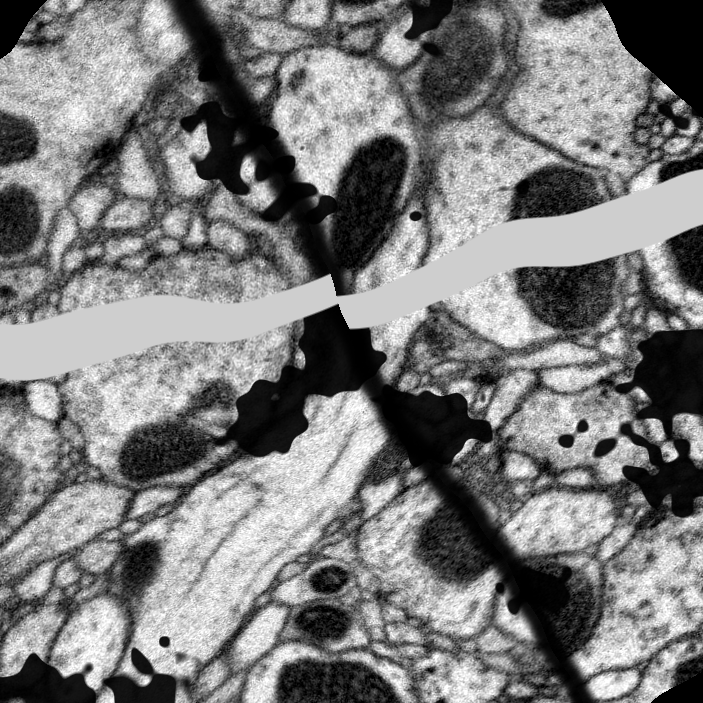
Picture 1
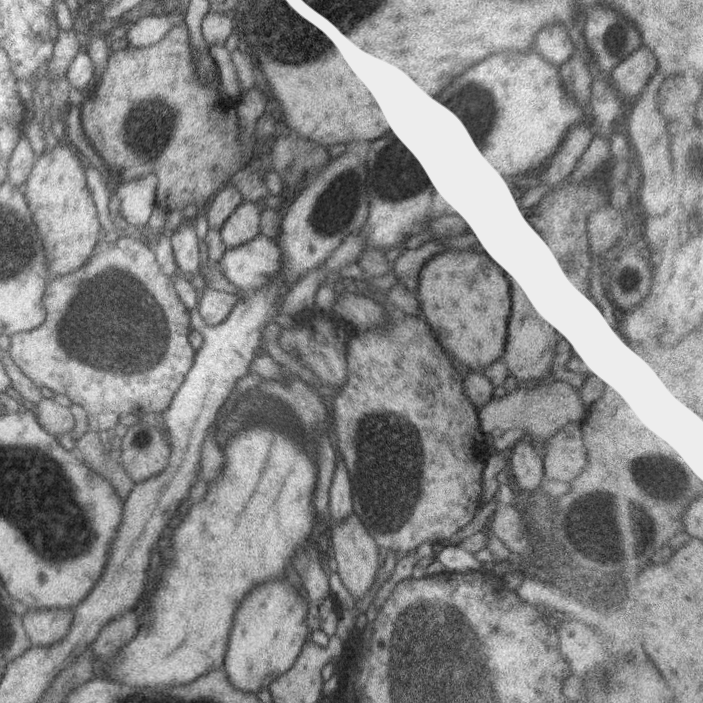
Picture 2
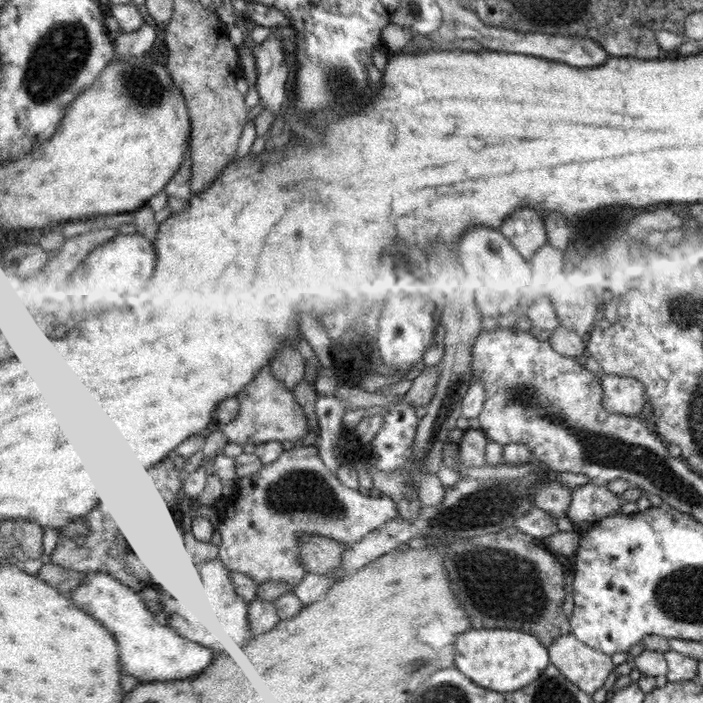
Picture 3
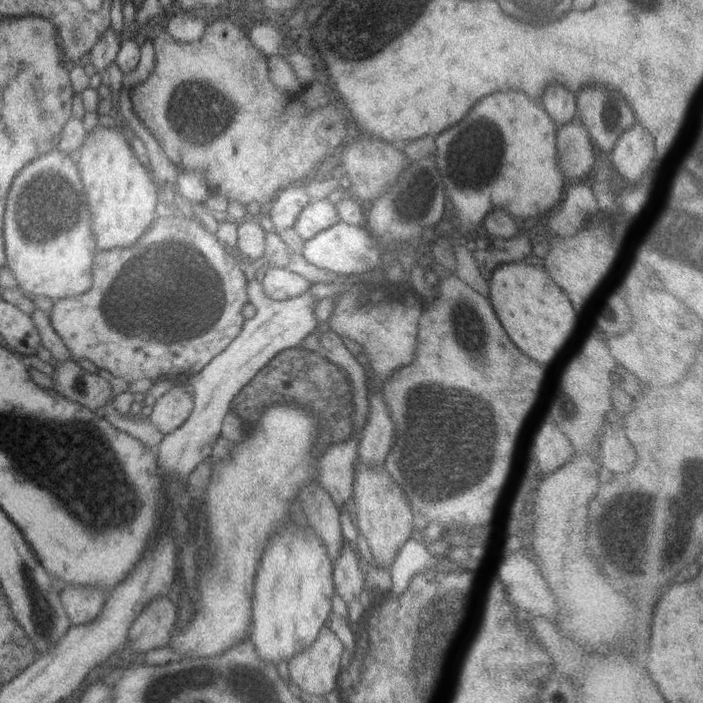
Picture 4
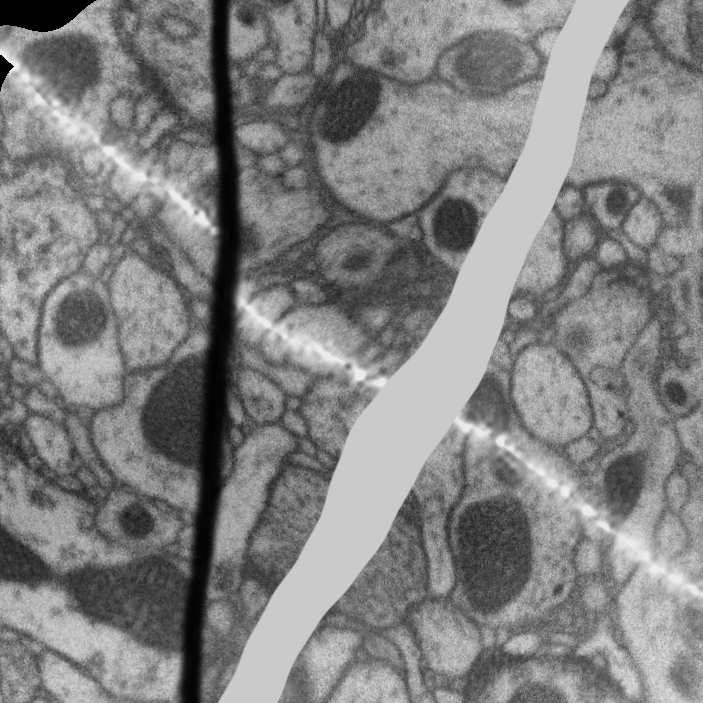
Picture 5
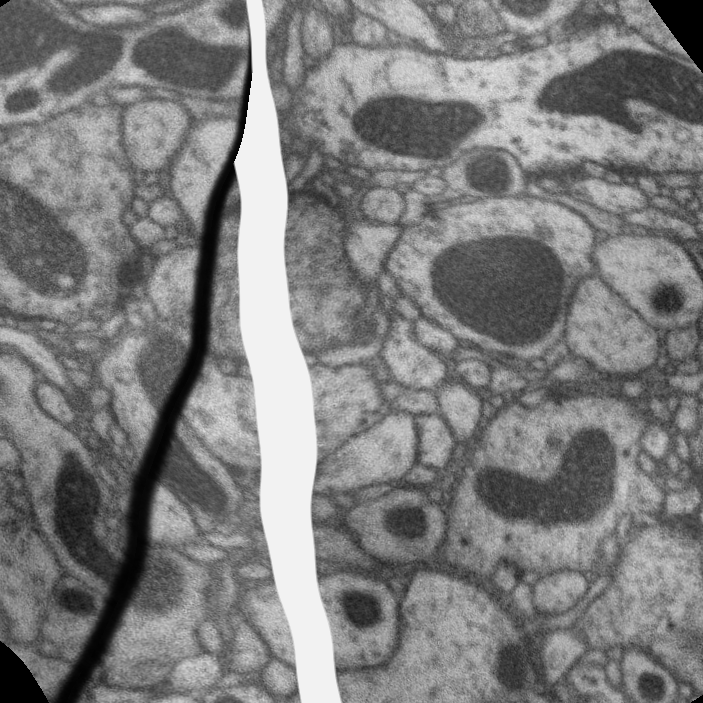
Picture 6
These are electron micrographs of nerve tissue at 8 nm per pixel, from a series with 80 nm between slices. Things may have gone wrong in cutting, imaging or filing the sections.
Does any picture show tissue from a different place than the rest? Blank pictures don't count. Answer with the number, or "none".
3

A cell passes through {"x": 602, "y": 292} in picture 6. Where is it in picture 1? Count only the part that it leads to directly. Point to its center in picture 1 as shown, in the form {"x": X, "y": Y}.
{"x": 551, "y": 522}

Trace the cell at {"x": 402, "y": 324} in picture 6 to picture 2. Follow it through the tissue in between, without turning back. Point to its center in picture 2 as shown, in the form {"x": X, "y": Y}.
{"x": 214, "y": 306}

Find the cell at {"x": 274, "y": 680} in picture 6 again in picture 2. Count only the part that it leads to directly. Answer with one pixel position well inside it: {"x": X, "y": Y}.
{"x": 552, "y": 43}

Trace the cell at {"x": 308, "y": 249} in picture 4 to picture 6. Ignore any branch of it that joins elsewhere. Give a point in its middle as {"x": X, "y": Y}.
{"x": 383, "y": 452}

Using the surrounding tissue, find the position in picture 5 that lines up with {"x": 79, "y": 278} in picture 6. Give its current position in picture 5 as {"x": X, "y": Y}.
{"x": 519, "y": 687}

